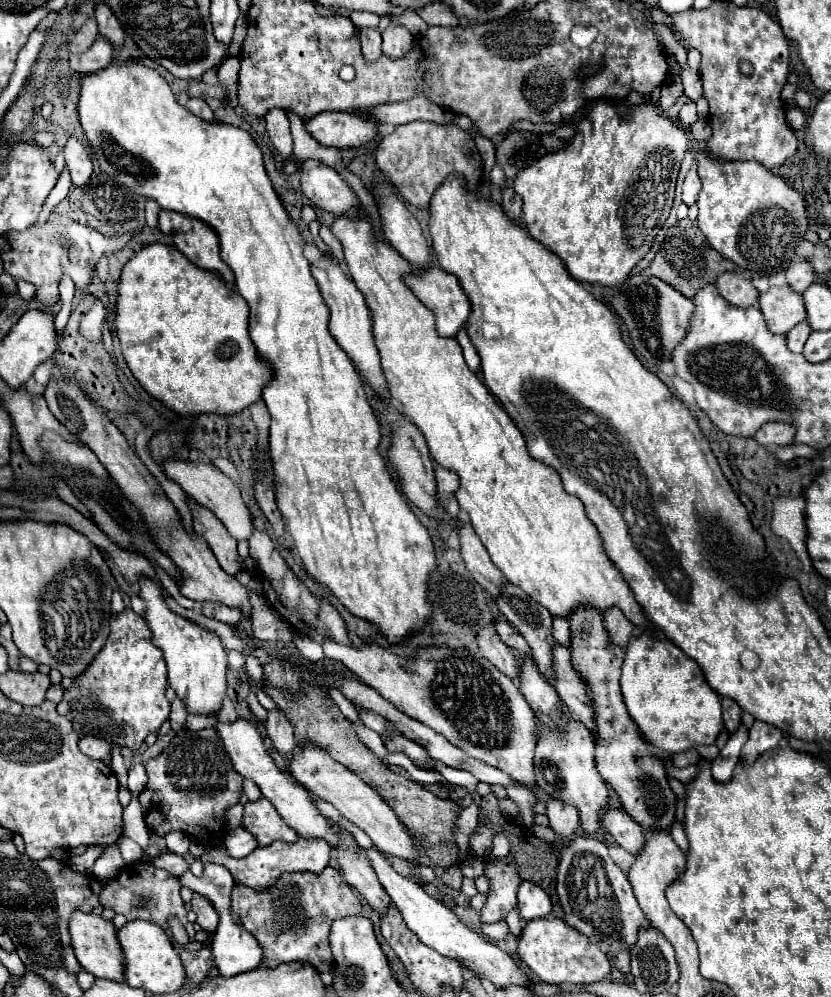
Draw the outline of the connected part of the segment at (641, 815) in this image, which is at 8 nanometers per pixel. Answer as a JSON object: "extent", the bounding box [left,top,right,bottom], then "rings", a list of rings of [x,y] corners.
{"extent":[568,608,676,830],"rings":[[[580,608],[568,620],[572,626],[572,662],[592,688],[594,710],[598,722],[596,736],[596,768],[602,778],[618,792],[622,808],[644,830],[666,830],[674,824],[676,796],[668,784],[664,764],[650,756],[648,742],[640,736],[636,724],[630,720],[620,692],[620,668],[624,662],[624,650],[608,646],[608,634],[604,634],[604,620],[600,612]]]}

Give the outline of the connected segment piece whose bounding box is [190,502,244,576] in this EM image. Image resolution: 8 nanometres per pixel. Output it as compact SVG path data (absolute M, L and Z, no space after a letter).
M192 502L190 510L194 514L194 530L208 542L208 546L212 548L222 570L228 572L230 576L240 574L244 570L244 564L236 550L238 542L228 534L224 524L220 524L220 520L208 508L204 508L200 504Z

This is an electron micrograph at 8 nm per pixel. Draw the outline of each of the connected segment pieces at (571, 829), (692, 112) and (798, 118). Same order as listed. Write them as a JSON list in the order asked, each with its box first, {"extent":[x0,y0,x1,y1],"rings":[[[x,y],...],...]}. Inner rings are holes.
[{"extent":[546,800,578,842],"rings":[[[548,800],[546,802],[546,816],[550,828],[560,836],[562,842],[570,842],[578,830],[578,814],[574,806],[564,806],[562,802]]]},{"extent":[678,100,698,126],"rings":[[[688,100],[688,102],[684,102],[684,104],[682,104],[682,108],[680,108],[680,112],[678,112],[678,118],[680,118],[680,122],[684,122],[686,126],[694,124],[694,122],[698,120],[696,102],[694,102],[694,100]]]},{"extent":[786,106,806,130],"rings":[[[794,106],[794,108],[788,108],[786,120],[788,120],[788,126],[790,126],[792,130],[802,130],[804,124],[806,124],[806,114],[804,114],[798,106]]]}]

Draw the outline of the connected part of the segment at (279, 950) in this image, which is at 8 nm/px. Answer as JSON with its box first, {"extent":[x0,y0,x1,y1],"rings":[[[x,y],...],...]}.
{"extent":[232,866,362,972],"rings":[[[327,866],[320,874],[310,872],[284,873],[276,883],[277,888],[268,888],[264,892],[252,892],[246,886],[236,884],[232,890],[232,910],[240,916],[240,922],[248,932],[256,936],[264,950],[264,966],[278,966],[284,962],[308,962],[318,972],[330,972],[332,970],[332,952],[328,944],[328,932],[336,918],[344,916],[358,916],[362,912],[362,902],[358,894],[352,890],[352,886],[340,876],[340,872],[331,866]]]}

